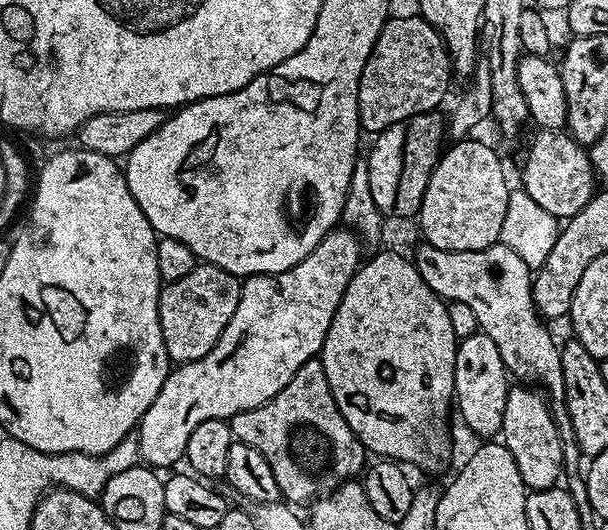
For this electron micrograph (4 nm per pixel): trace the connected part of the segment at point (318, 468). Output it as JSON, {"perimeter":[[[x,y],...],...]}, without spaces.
{"perimeter":[[[315,357],[304,361],[300,369],[296,369],[296,377],[276,393],[264,405],[253,407],[247,411],[236,413],[230,420],[231,436],[239,443],[252,445],[272,465],[272,473],[276,477],[276,485],[280,485],[282,499],[291,505],[298,503],[313,504],[314,500],[341,487],[343,483],[353,480],[354,475],[363,470],[368,463],[368,452],[362,442],[354,435],[354,431],[338,412],[336,401],[332,397],[332,389],[328,385],[328,377],[324,373],[321,358]]]}

